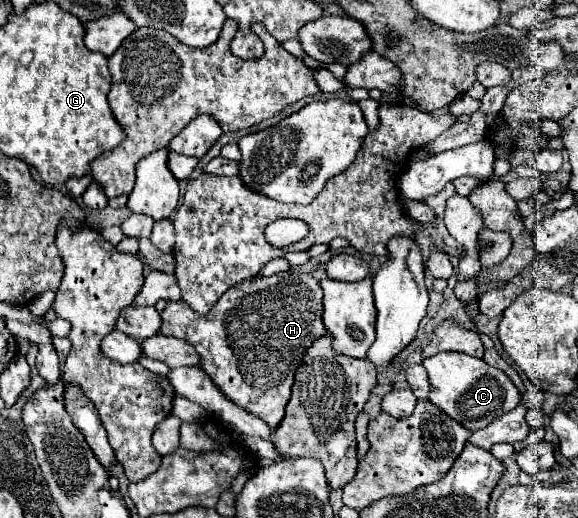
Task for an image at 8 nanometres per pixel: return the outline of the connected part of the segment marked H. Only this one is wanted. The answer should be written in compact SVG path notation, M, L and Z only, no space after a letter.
M285 271L237 283L207 315L193 311L181 299L169 301L161 313L161 333L191 343L199 355L199 367L229 399L277 427L305 351L327 333L321 315L319 281L309 273Z

